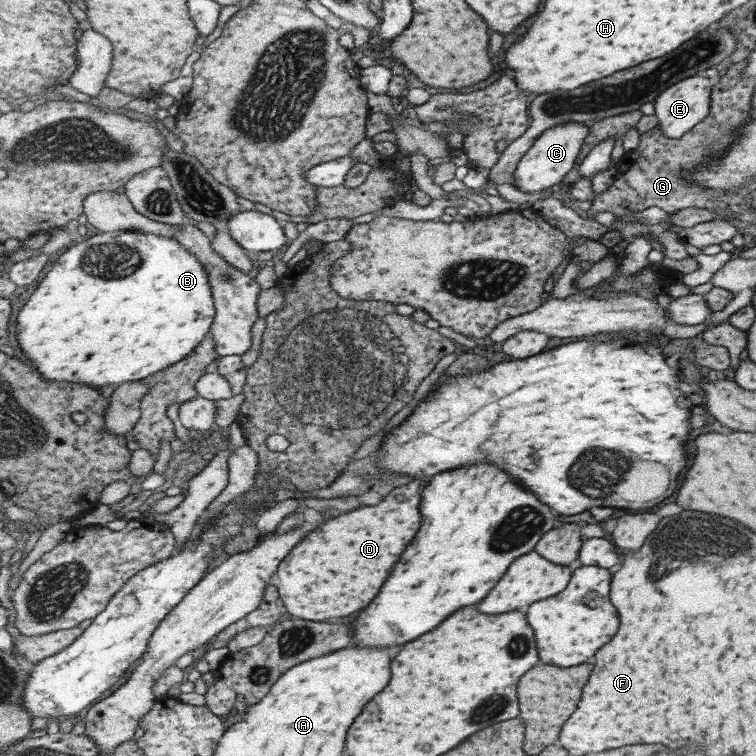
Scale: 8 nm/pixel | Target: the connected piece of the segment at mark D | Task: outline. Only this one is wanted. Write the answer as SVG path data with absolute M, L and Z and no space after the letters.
M420 480L396 488L382 504L366 506L320 526L282 562L278 588L292 614L324 622L368 608L390 578L394 566L422 528Z

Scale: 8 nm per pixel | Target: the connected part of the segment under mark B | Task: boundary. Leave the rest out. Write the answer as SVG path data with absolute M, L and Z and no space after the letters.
M133 230L99 231L71 247L53 264L17 316L18 340L47 380L123 385L144 381L184 361L212 332L216 317L210 275L177 238Z

